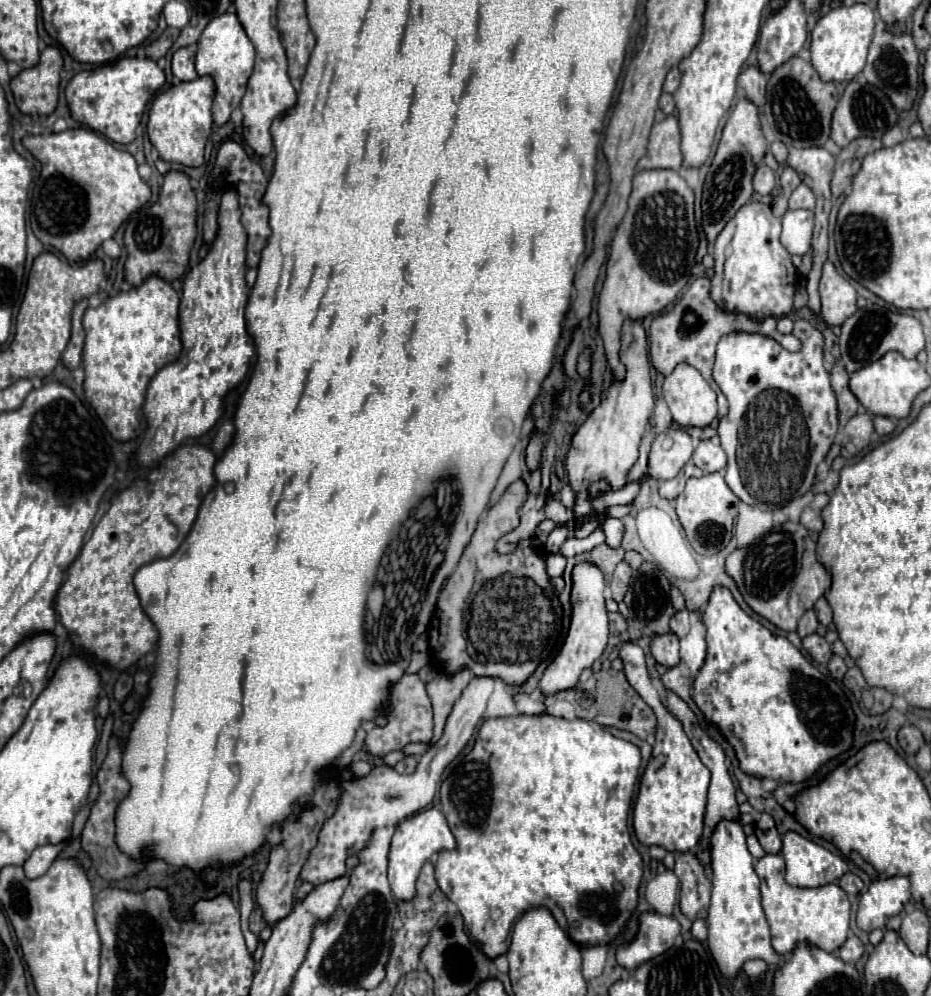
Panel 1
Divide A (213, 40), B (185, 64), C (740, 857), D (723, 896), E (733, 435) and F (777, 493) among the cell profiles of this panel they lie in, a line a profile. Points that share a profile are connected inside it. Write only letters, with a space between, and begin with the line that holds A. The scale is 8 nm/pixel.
A
B
C D
E F

